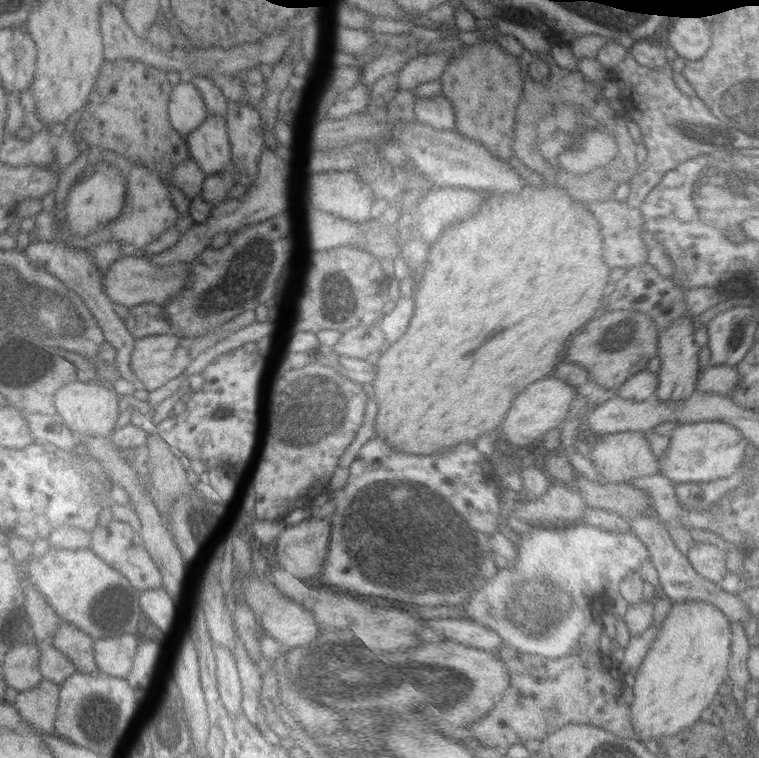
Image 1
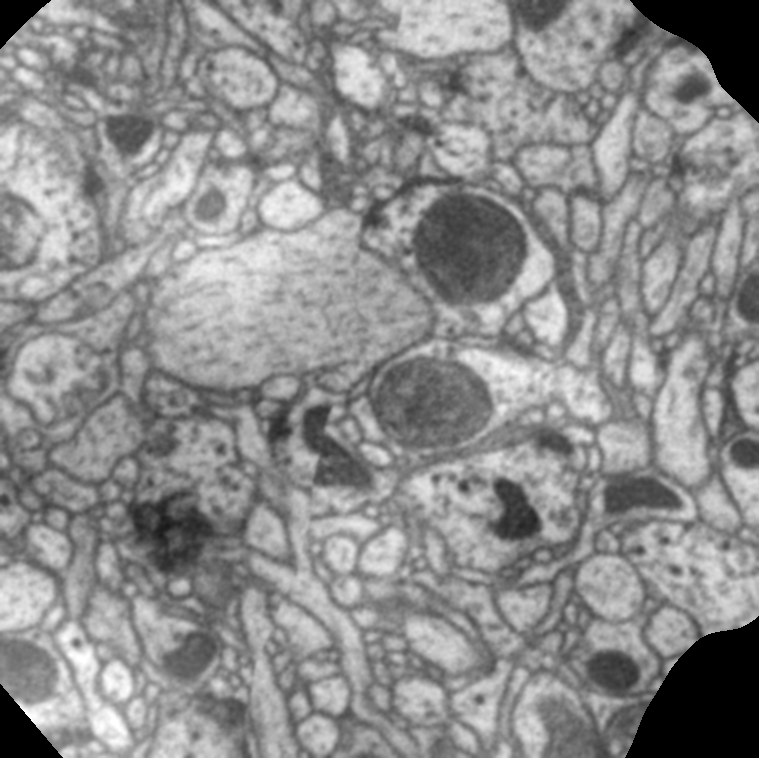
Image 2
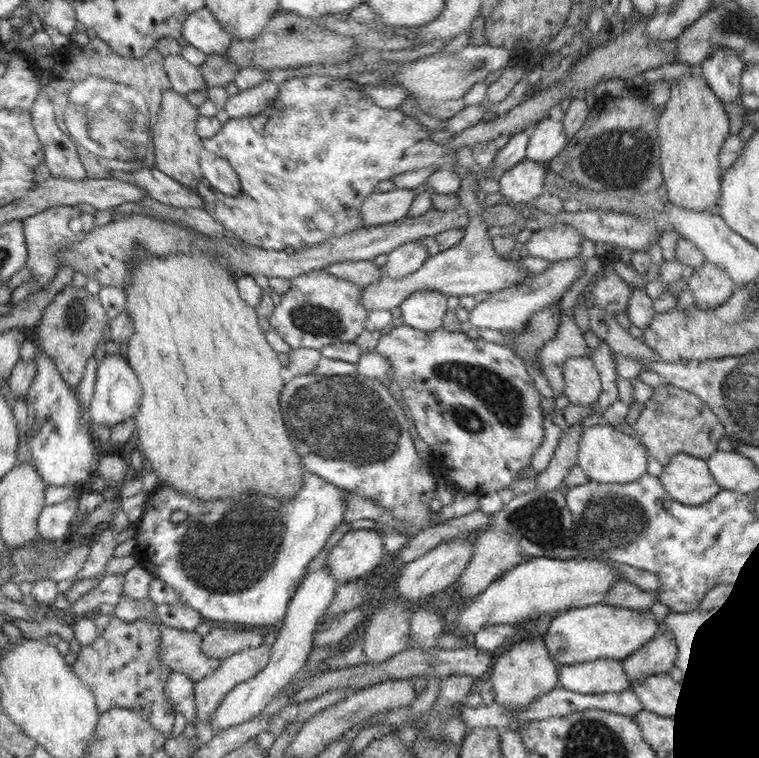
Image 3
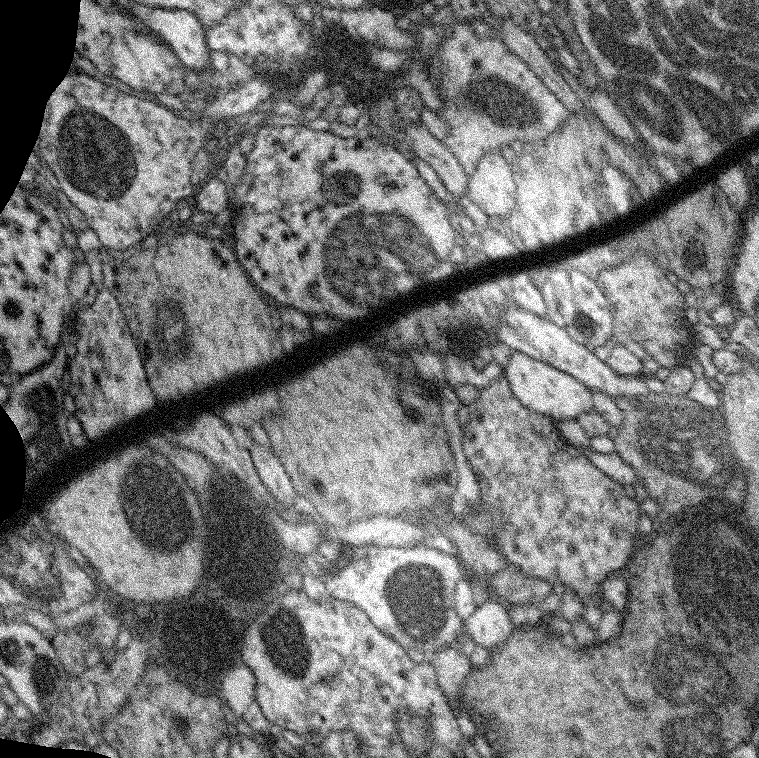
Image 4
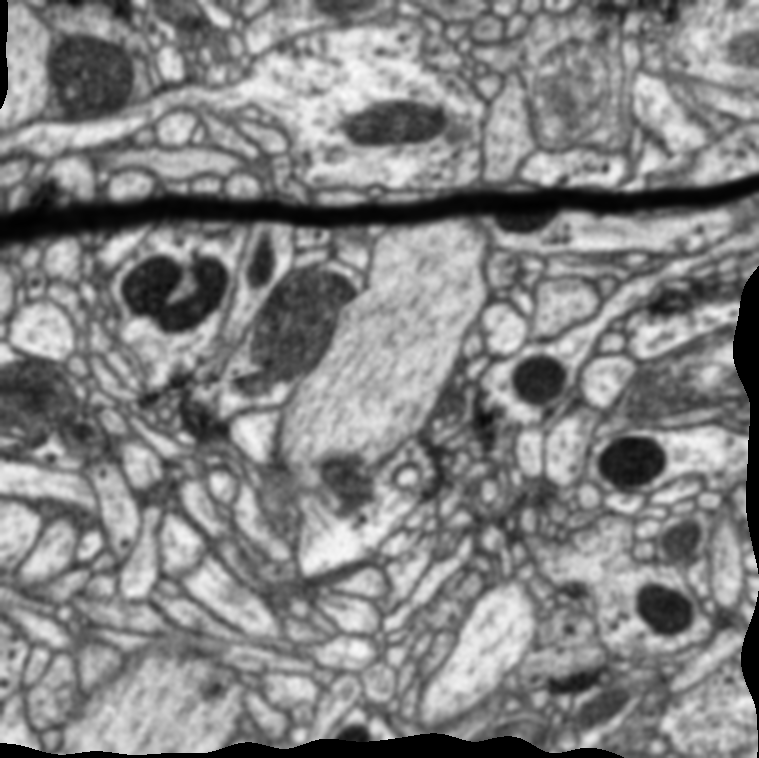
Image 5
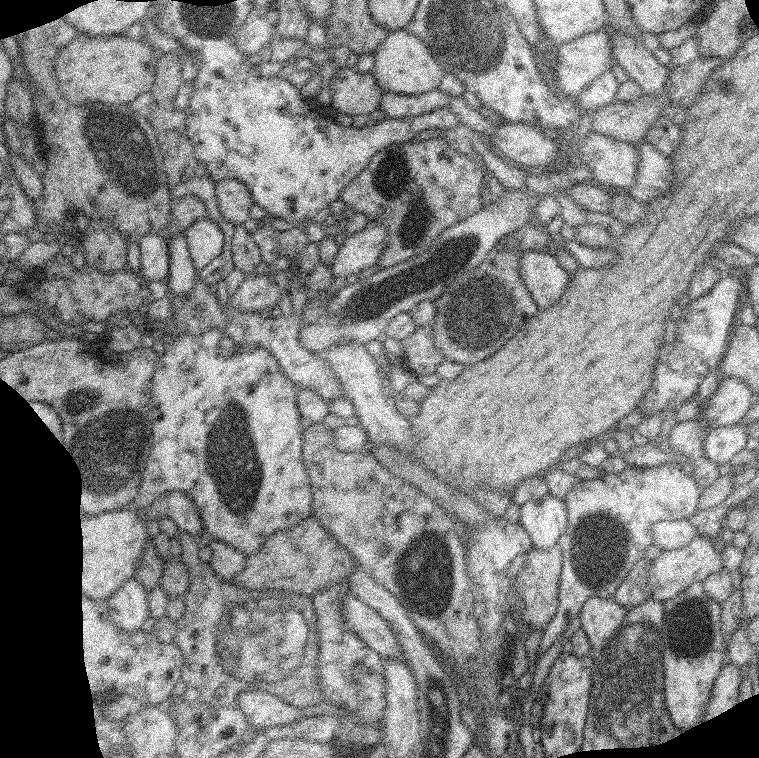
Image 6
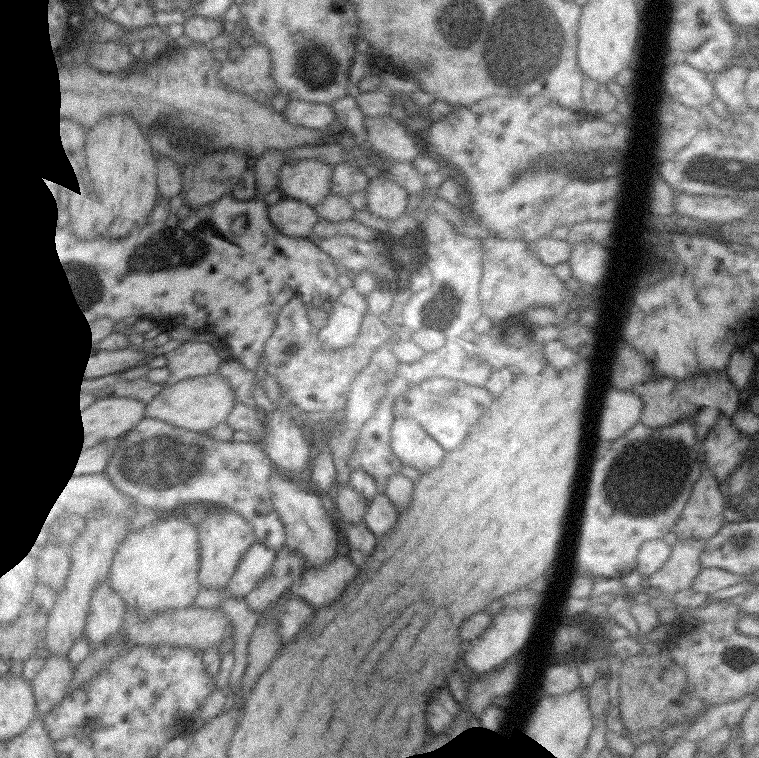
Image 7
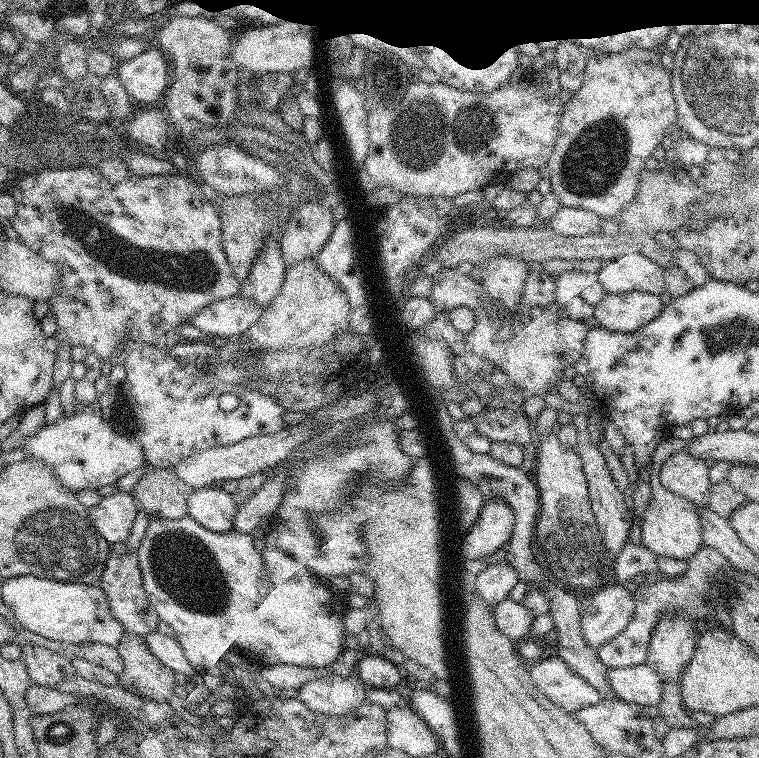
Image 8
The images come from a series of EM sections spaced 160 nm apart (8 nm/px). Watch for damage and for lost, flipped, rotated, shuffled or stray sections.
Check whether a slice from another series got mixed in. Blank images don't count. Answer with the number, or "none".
4

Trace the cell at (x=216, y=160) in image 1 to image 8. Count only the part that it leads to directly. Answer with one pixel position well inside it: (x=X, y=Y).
(x=622, y=271)

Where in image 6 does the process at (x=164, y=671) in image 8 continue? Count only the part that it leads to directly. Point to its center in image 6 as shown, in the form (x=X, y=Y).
(x=671, y=575)

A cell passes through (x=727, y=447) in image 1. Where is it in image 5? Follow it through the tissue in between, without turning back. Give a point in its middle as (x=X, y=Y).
(x=605, y=379)

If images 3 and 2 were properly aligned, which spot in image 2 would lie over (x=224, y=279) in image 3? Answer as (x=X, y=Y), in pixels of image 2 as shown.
(x=248, y=372)

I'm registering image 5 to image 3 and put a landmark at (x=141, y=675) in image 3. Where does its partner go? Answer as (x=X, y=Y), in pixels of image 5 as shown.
(x=423, y=602)

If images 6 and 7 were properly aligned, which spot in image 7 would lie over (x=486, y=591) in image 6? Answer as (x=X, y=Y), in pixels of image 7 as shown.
(x=681, y=319)

